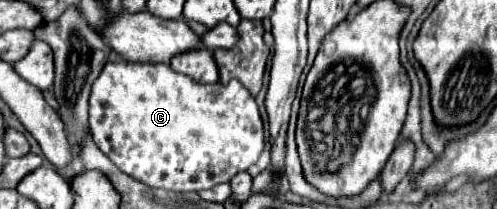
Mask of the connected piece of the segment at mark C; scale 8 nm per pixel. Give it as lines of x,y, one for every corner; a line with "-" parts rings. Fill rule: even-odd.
108,60
106,66
102,68
100,76
96,78
96,82
92,84
92,92
90,92
90,132
92,132
92,140
96,142
96,146
128,176
152,186
152,188
164,188
164,190
172,190
172,192
200,192
200,190
210,190
218,184
230,182
236,172
244,172
248,170
252,164
256,164
256,160
260,158
262,150
264,150
264,126
262,126
262,118
258,112
258,106
254,102
254,98
250,96
250,92
238,82
238,80
230,80
228,84
222,82
214,82
214,84
200,84
190,80
184,74
178,74
170,68
168,62
126,62
126,60

